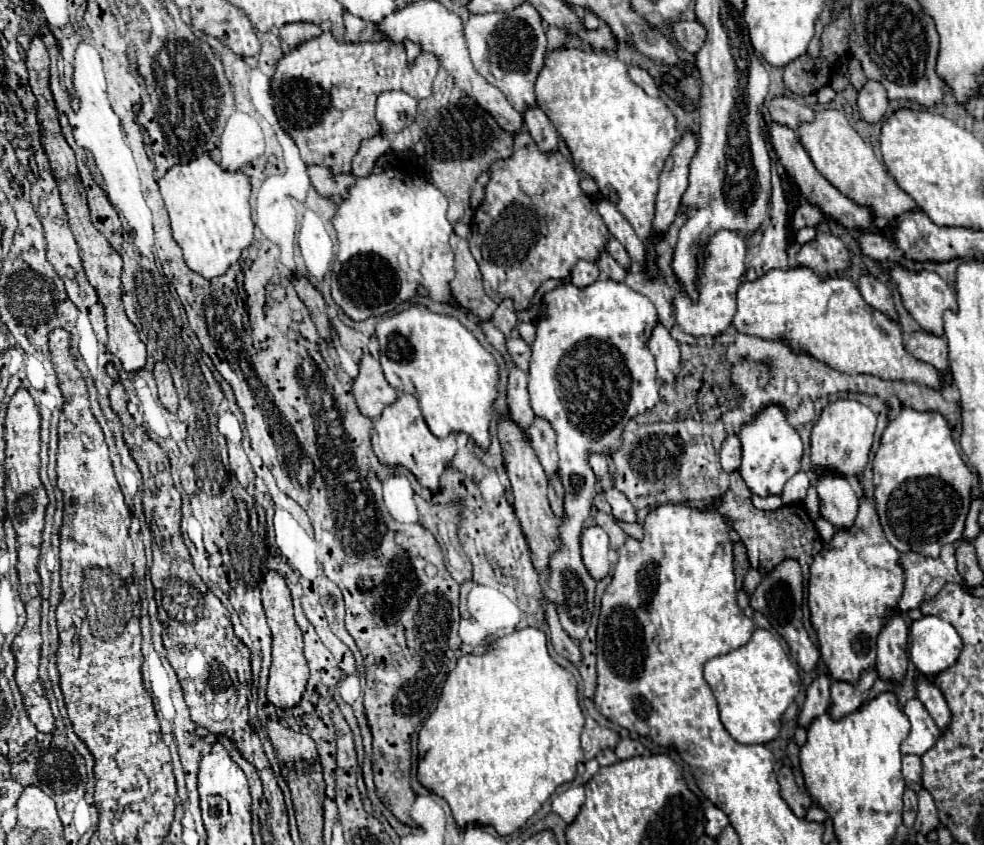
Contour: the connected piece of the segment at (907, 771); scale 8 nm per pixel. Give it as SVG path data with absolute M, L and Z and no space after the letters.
M903 756L903 778L909 790L919 792L921 786L921 760L919 756Z

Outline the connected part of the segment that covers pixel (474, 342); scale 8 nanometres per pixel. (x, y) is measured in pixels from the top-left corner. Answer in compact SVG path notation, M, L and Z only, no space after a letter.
M413 306L409 310L403 310L399 314L393 314L389 318L383 318L379 324L377 324L377 340L381 344L381 368L383 368L383 374L387 378L387 382L397 390L397 392L403 392L403 394L411 394L417 398L421 398L421 412L423 412L423 418L429 426L429 430L437 436L437 438L447 438L451 432L463 432L467 434L479 448L487 450L489 444L491 444L491 420L493 420L493 404L497 400L497 386L499 386L499 376L501 376L501 370L493 358L493 354L489 354L481 344L479 340L453 316L441 316L441 314L433 314L429 312L427 308L421 308L421 306Z

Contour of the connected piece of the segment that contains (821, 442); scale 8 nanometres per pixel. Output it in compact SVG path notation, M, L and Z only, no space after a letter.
M843 398L825 406L811 430L811 474L821 474L821 470L841 470L845 478L861 476L869 460L875 424L875 414L857 400Z

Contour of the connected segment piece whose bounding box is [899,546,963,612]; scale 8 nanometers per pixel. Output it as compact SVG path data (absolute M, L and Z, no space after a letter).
M943 546L937 560L905 552L901 554L901 568L905 574L905 588L899 600L901 612L919 608L921 602L931 600L947 582L963 584L955 568L955 546Z

